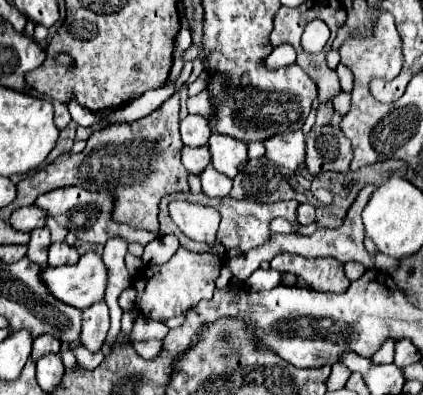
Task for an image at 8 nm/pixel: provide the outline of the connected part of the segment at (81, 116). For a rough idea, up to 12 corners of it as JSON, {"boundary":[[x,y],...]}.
{"boundary":[[75,99],[69,105],[71,117],[81,127],[101,125],[101,117],[81,107]]}

